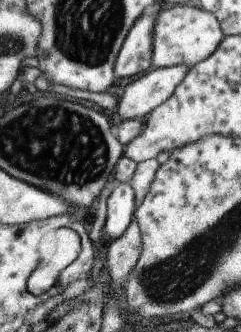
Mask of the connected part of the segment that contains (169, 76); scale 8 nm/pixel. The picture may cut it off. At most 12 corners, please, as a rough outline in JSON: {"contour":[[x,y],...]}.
{"contour":[[187,65],[149,69],[123,85],[119,120],[145,118],[171,97]]}

